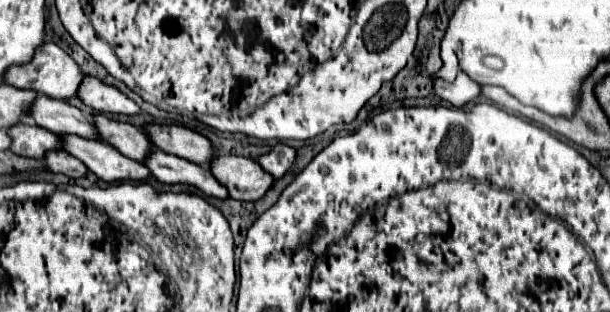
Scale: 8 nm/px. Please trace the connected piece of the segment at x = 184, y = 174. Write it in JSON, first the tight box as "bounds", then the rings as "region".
{"bounds":[145,150,229,200],"region":[[[157,150],[151,158],[147,158],[145,166],[151,170],[151,174],[159,182],[187,184],[187,186],[201,190],[207,196],[213,196],[219,200],[229,198],[227,188],[215,180],[215,176],[211,174],[211,170],[207,166],[197,166],[189,160],[177,158],[173,154],[165,154],[161,150]]]}

